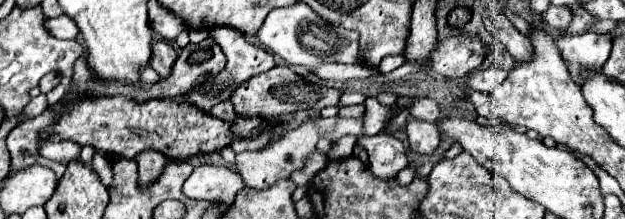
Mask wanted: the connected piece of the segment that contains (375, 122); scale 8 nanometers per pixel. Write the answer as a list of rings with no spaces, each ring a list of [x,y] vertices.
[[[366,97],[364,107],[366,107],[364,135],[376,135],[376,133],[380,133],[382,127],[384,127],[384,121],[388,121],[388,115],[392,113],[390,107],[382,107],[376,97]]]

